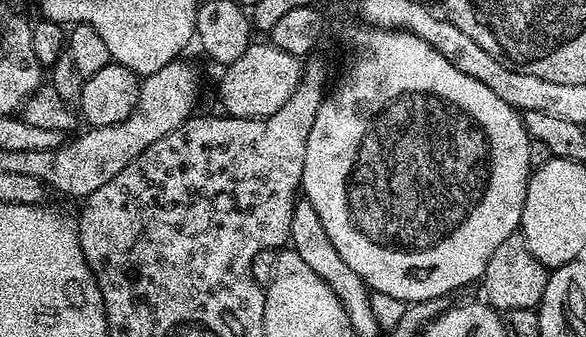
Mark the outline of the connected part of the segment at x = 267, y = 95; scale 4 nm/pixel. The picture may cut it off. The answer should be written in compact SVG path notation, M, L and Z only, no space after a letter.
M257 41L246 48L234 64L230 64L223 71L220 78L220 102L224 105L223 113L233 118L265 118L286 100L298 88L302 73L301 59L290 52L282 52L282 48L269 44L267 41Z

